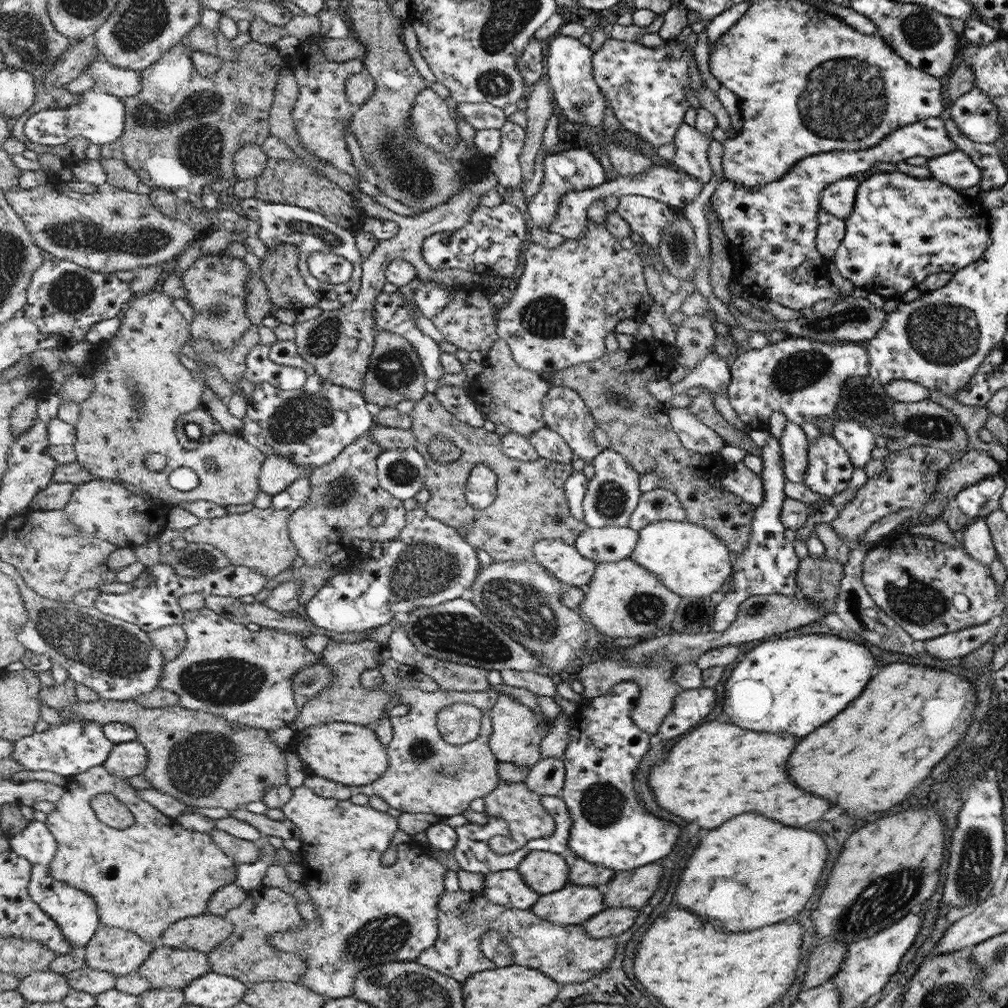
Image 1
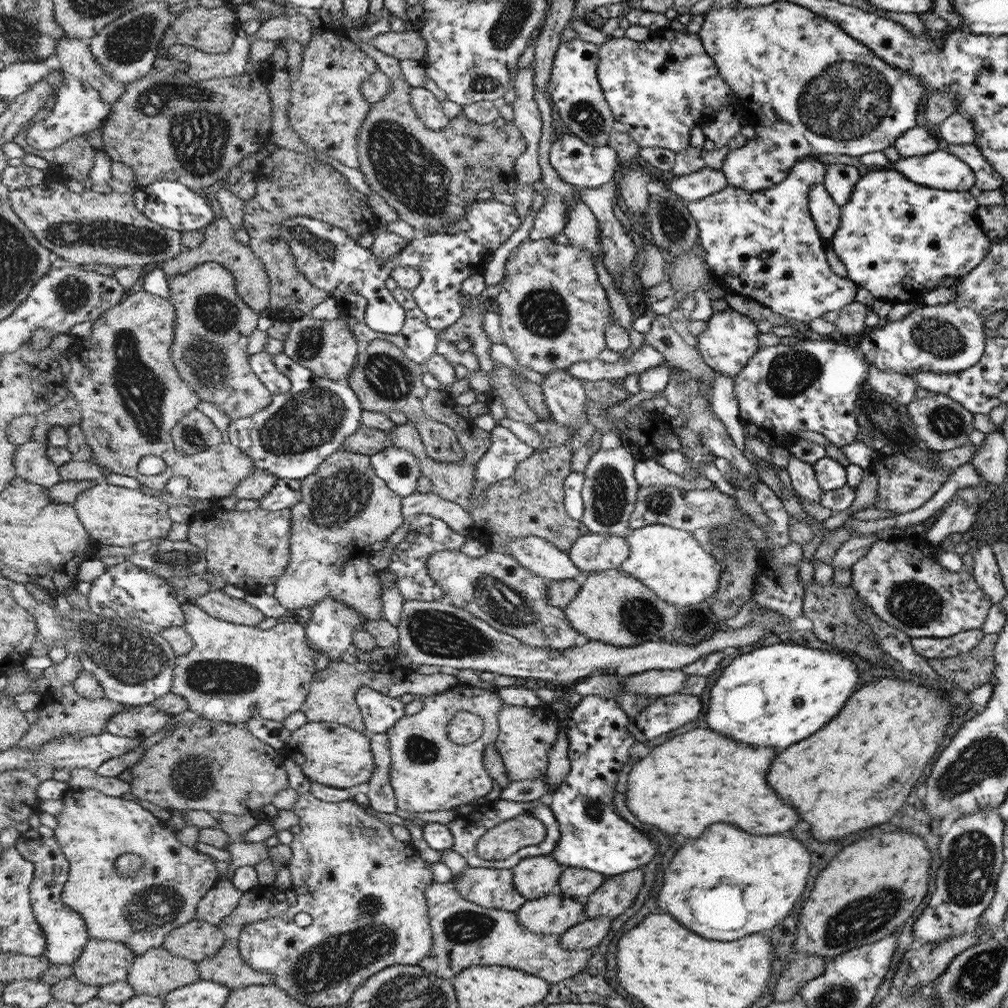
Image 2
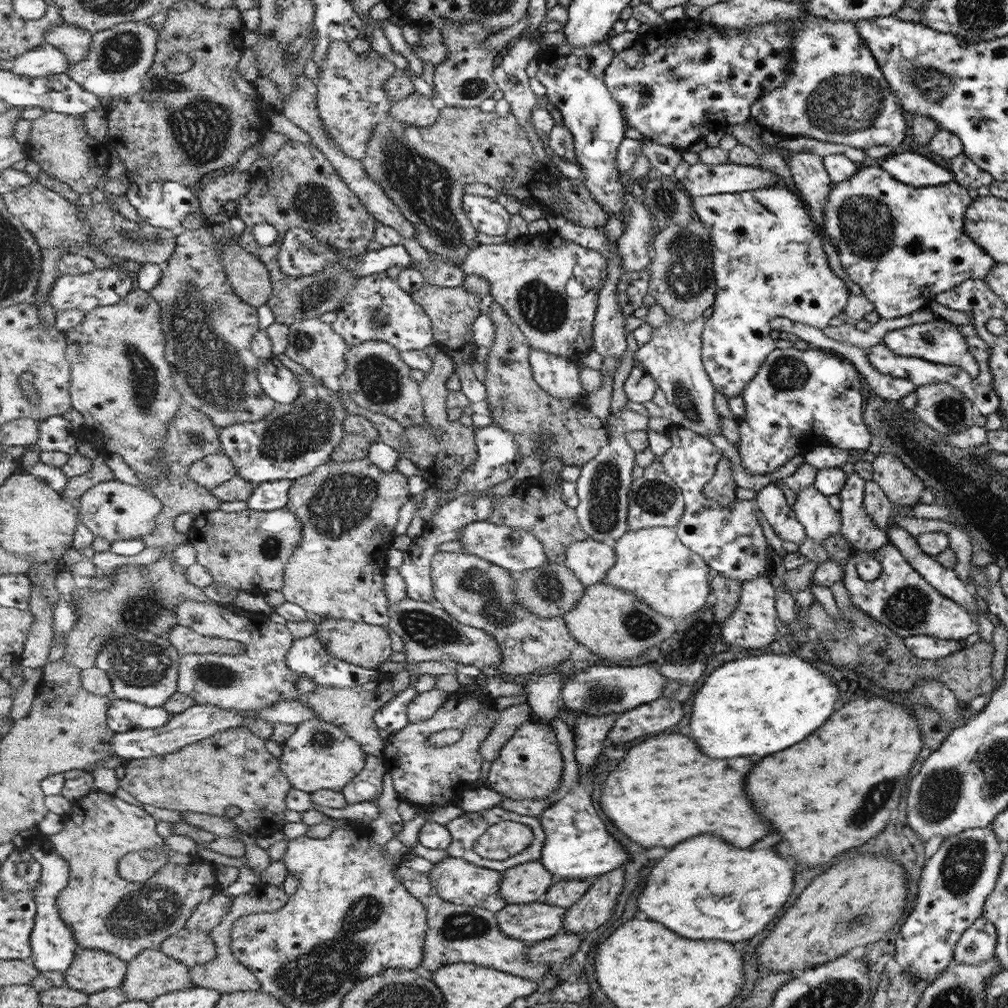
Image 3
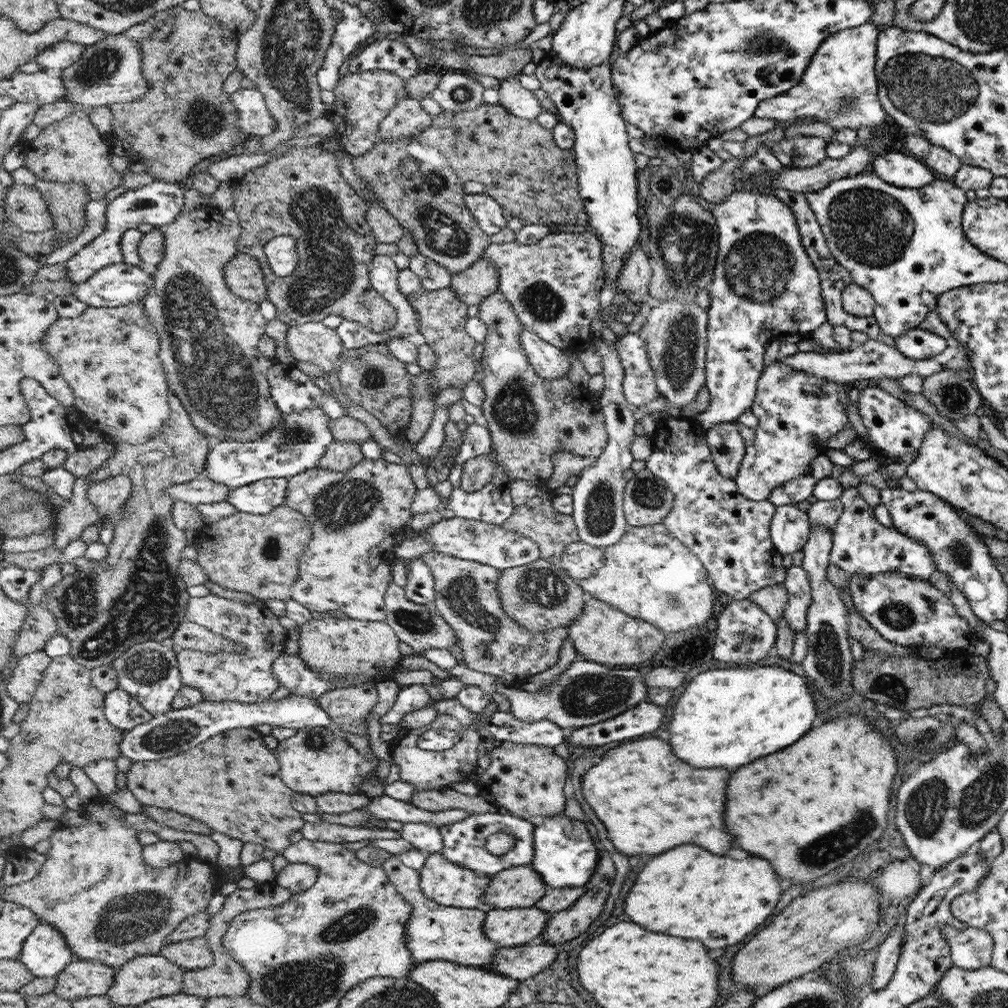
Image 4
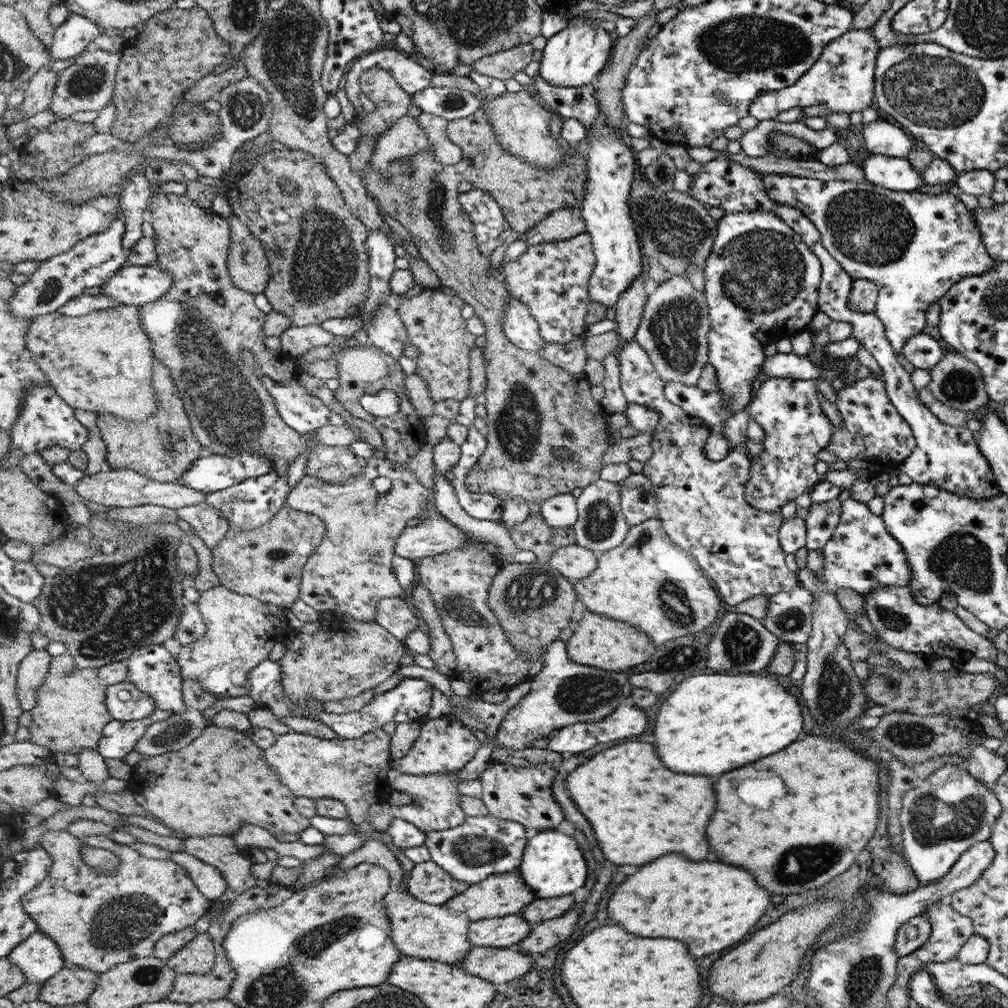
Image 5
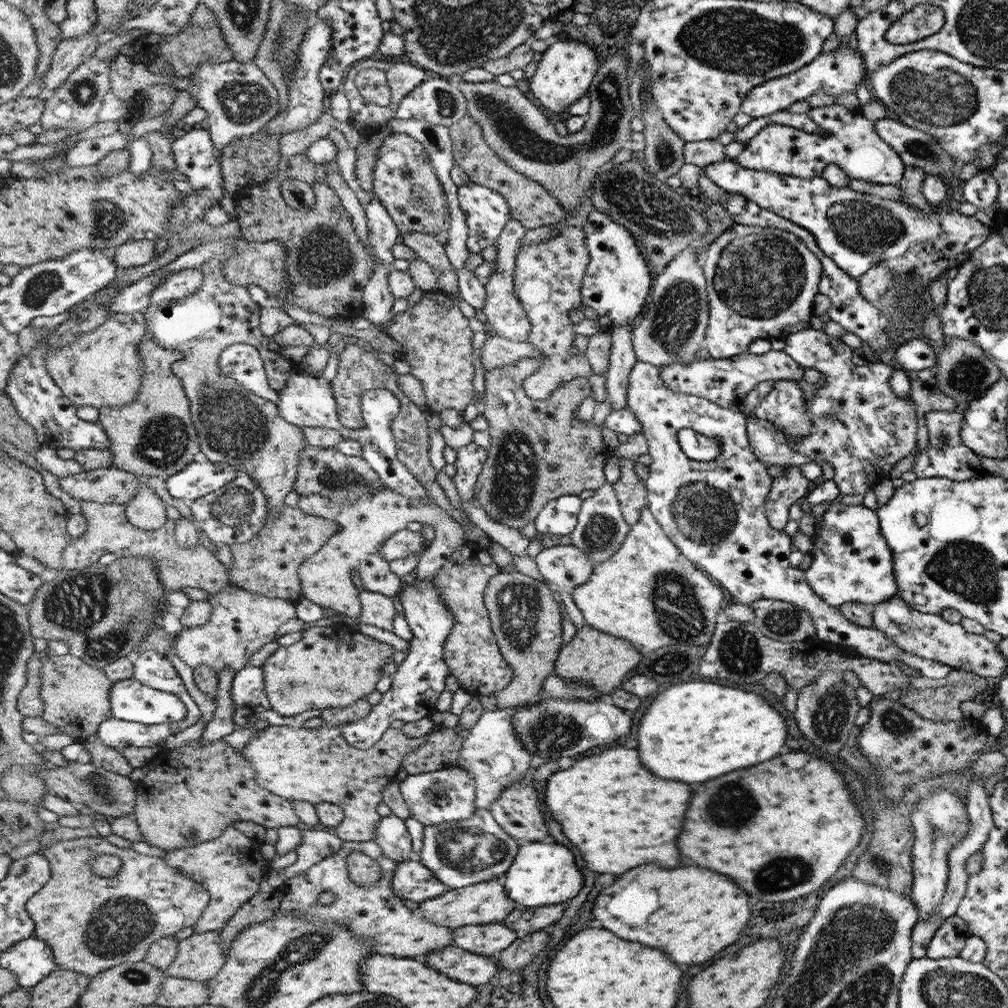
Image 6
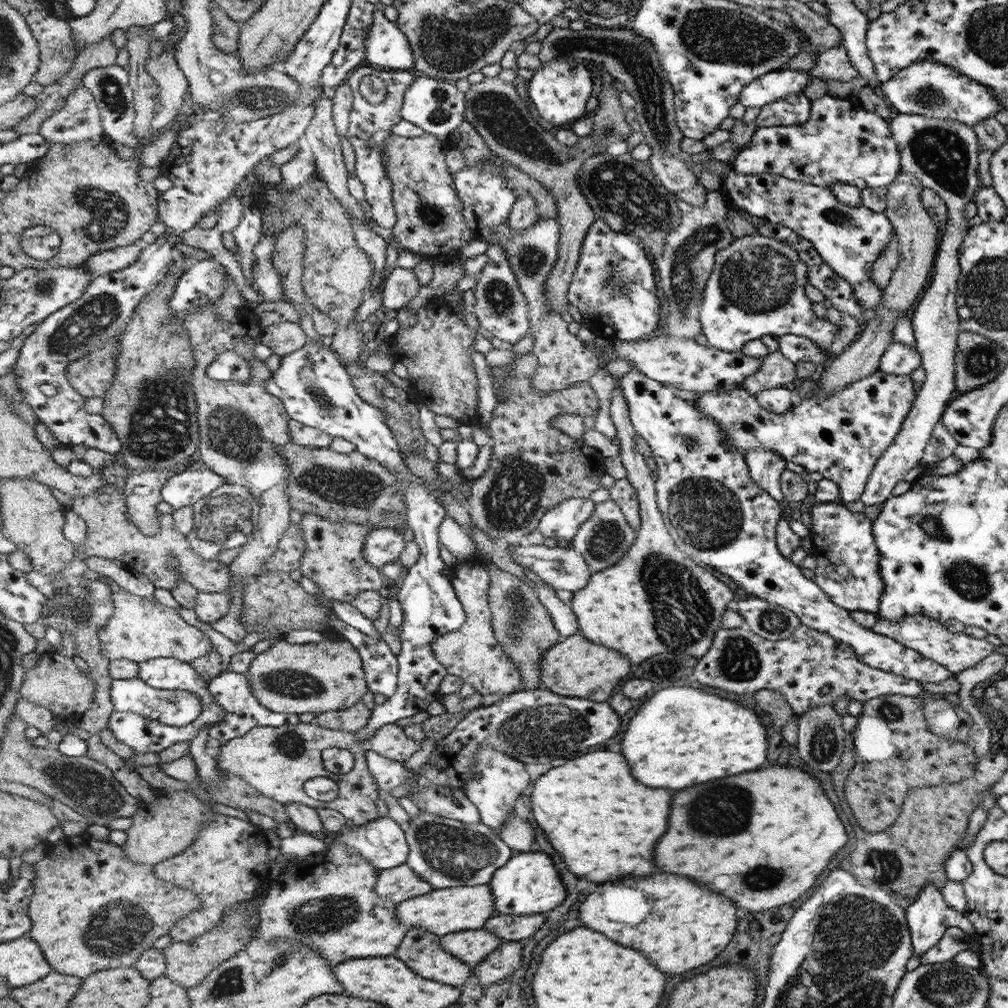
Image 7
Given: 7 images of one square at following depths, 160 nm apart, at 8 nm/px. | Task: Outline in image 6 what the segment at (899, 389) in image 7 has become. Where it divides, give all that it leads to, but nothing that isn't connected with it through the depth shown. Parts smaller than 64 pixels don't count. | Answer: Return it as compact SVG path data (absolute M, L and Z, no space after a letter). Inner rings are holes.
M806 329L785 338L783 351L797 363L807 368L815 368L825 376L823 386L806 396L806 412L813 421L813 433L801 438L793 450L811 458L824 460L833 466L833 481L838 485L841 496L865 495L882 479L888 476L898 460L912 452L916 444L916 414L914 401L901 399L891 387L891 376L895 368L882 362L868 365L854 365L852 356L856 350L846 345L840 337L832 336L824 330Z

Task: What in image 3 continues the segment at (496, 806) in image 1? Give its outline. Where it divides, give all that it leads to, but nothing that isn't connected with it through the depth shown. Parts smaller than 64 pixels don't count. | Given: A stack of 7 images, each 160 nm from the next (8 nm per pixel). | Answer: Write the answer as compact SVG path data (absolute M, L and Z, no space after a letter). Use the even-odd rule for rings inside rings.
M500 821L477 837L474 850L482 858L503 861L528 849L533 830L520 822Z

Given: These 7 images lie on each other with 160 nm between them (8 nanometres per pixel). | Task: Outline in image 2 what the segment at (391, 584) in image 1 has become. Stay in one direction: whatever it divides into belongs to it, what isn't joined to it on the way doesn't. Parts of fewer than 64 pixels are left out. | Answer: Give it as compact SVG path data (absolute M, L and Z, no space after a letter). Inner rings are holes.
M418 515L410 520L408 534L406 534L404 541L393 549L391 562L388 566L392 574L396 576L396 583L405 602L409 600L432 602L445 596L444 590L433 581L433 576L430 576L429 561L432 560L434 552L460 551L460 548L465 544L466 536L456 534L456 531L450 530L450 528L443 519L429 515ZM325 598L311 609L312 619L304 623L306 636L312 651L324 652L329 662L342 661L342 654L352 645L352 636L358 630L364 630L362 624L367 622L357 610Z

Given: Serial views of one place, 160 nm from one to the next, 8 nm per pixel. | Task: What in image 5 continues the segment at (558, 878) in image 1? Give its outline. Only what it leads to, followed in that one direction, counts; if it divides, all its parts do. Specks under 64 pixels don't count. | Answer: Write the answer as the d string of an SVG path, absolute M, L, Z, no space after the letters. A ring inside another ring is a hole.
M511 871L510 873L494 874L477 885L470 885L464 893L457 894L452 900L446 901L443 906L448 910L462 913L473 922L483 918L500 918L507 914L516 914L536 898L535 892L526 886L525 879L521 877L521 874Z

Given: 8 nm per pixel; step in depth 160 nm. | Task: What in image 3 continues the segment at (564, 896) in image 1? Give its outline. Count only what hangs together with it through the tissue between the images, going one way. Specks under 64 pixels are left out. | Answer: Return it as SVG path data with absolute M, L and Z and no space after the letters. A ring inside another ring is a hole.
M541 899L526 904L507 904L496 915L506 936L535 944L562 932L566 911L567 908L550 906Z

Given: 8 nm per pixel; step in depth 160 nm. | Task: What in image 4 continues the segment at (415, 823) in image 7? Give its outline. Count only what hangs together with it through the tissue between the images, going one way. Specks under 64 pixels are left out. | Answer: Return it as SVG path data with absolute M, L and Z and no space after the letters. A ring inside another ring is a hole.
M510 813L469 814L460 822L439 827L444 839L444 848L441 853L450 862L457 863L458 866L464 866L477 872L477 874L485 874L491 878L508 868L531 864L534 858L534 829L535 826L531 823L531 820L518 818ZM495 833L505 833L515 838L513 848L507 854L495 855L490 850L486 850L487 838Z

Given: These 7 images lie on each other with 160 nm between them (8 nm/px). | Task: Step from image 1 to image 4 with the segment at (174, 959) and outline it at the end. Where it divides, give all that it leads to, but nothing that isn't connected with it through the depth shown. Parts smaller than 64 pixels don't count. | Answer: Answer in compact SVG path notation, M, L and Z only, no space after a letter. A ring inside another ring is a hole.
M143 954L126 962L123 967L119 967L116 984L112 986L107 996L116 1002L116 1006L137 1007L145 1005L154 998L180 994L184 980L185 971L177 963L164 958L161 954Z

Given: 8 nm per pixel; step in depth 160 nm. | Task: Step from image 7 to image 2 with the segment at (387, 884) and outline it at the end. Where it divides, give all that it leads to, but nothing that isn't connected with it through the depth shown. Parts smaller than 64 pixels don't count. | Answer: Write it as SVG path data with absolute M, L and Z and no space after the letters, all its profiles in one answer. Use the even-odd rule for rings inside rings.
M466 867L451 882L462 898L478 906L516 912L526 902L513 885L512 869Z

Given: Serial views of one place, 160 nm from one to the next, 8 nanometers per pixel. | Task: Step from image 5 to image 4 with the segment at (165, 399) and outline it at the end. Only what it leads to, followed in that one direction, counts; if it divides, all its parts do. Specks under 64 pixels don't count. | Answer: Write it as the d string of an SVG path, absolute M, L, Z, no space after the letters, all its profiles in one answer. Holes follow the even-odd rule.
M170 392L170 416L161 426L155 437L149 441L128 444L116 444L117 451L102 468L89 475L90 484L106 480L110 477L128 475L132 481L132 493L126 503L124 514L113 516L116 540L109 546L108 562L96 562L86 556L73 560L78 567L75 574L67 575L54 585L45 595L50 610L56 616L60 633L72 641L71 655L82 665L95 669L104 665L113 665L118 656L126 654L134 645L145 641L169 642L177 626L186 620L185 610L189 601L187 586L179 574L183 550L187 548L186 534L176 528L172 521L172 504L176 500L166 495L165 488L194 479L204 473L205 462L208 461L212 447L208 444L208 436L202 434L190 418L180 399Z

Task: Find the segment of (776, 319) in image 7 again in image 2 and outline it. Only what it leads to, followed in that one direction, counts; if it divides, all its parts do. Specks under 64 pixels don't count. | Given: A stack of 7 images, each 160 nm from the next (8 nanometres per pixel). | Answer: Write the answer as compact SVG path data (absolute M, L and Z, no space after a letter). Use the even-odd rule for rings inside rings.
M806 158L793 166L793 169L790 170L788 176L780 185L771 186L769 189L763 191L747 191L729 185L724 190L720 190L720 192L711 194L709 197L703 198L698 202L691 202L687 205L688 210L692 213L694 220L697 222L697 227L699 228L698 245L704 250L703 254L706 258L706 262L709 263L712 274L720 286L726 290L730 290L734 295L744 296L747 299L756 301L760 305L771 309L774 313L781 314L789 319L794 318L794 320L802 320L802 322L806 324L812 322L812 320L816 320L816 318L822 317L823 314L830 312L830 310L839 311L855 302L858 289L857 283L846 277L836 275L830 269L830 265L828 265L828 261L826 261L827 245L818 232L817 225L809 211L809 190L814 183L823 182L826 168L828 168L828 165L822 164L815 158ZM733 309L714 311L707 322L707 328L697 336L697 350L715 372L734 379L761 349L758 327L750 317Z

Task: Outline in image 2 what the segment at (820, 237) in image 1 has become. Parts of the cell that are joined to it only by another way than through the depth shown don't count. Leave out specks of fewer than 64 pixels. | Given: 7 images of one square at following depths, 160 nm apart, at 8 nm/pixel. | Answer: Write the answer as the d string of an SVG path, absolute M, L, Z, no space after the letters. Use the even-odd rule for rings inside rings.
M823 182L814 183L809 190L809 211L824 243L830 245L840 224L841 207L834 202Z

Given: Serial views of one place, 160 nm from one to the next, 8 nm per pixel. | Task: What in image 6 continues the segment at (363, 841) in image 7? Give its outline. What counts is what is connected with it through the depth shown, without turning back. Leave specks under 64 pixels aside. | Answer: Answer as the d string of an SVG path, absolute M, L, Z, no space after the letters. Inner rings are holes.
M396 815L382 816L378 821L373 841L381 846L384 854L396 863L408 861L411 858L412 841L410 833L404 825L405 819Z

